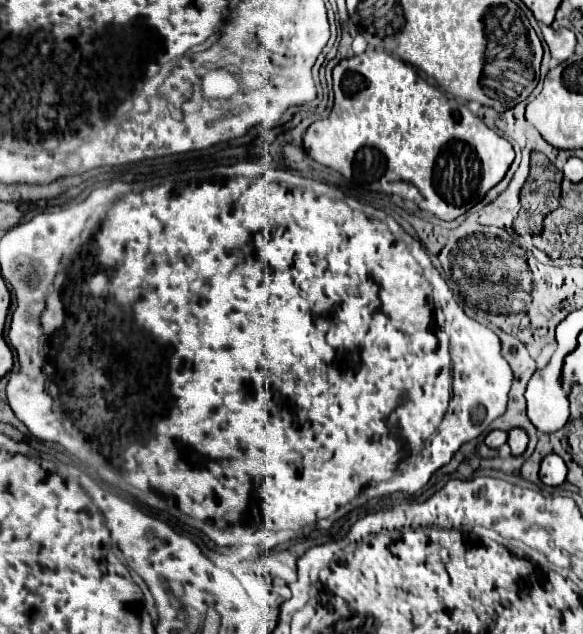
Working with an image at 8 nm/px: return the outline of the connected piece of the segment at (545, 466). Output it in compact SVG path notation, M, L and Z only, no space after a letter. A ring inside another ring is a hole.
M546 455L540 463L538 475L540 475L540 481L544 485L550 485L550 487L562 485L566 479L566 465L558 455Z

